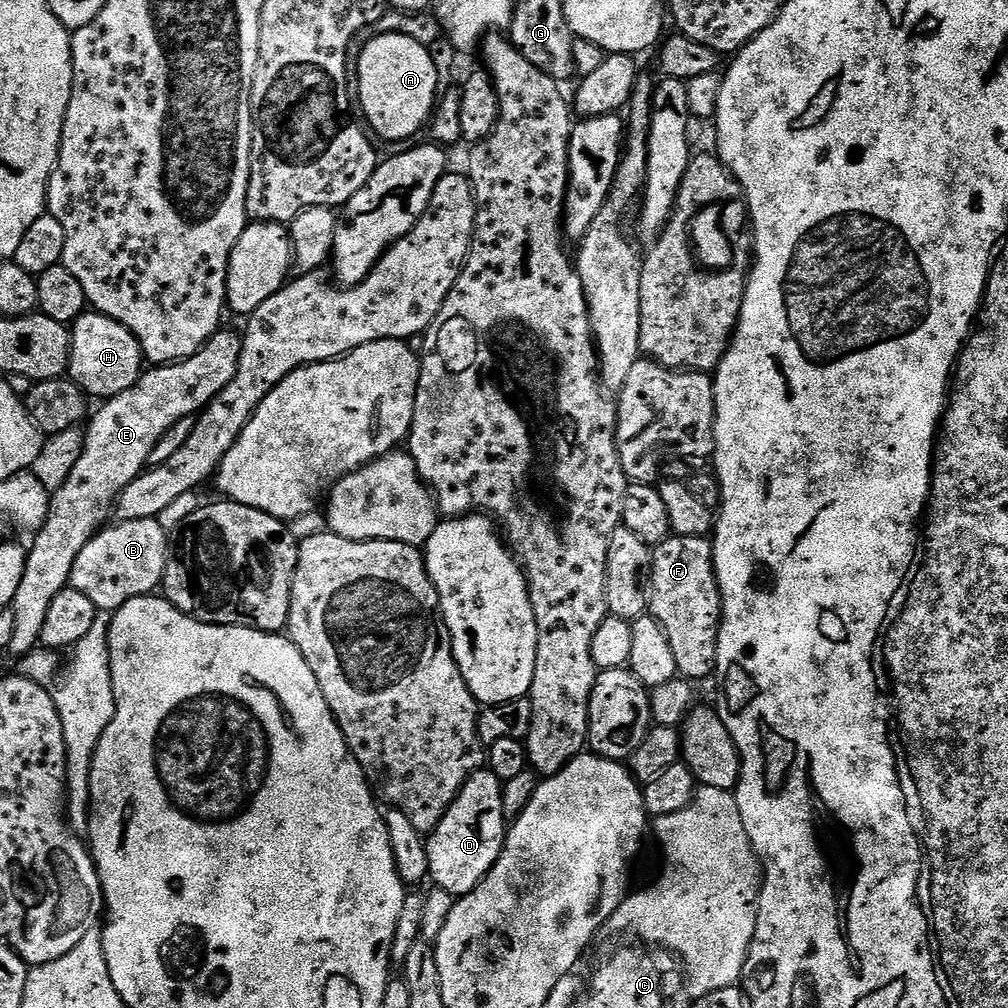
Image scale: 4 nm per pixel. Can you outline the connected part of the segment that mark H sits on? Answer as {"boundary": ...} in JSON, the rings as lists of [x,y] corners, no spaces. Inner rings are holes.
{"boundary":[[[85,310],[71,325],[72,359],[68,362],[67,375],[89,397],[107,398],[117,396],[138,382],[145,367],[144,353],[140,351],[140,341],[122,322],[103,316],[95,310]]]}

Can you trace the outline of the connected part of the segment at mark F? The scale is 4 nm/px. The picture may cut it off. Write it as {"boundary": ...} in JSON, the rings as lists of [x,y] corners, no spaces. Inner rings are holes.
{"boundary":[[[669,535],[667,540],[652,549],[652,583],[650,585],[650,615],[660,624],[661,630],[674,650],[674,667],[685,680],[699,682],[716,671],[718,646],[716,639],[720,633],[720,587],[716,581],[716,567],[712,561],[711,539],[702,536]]]}

